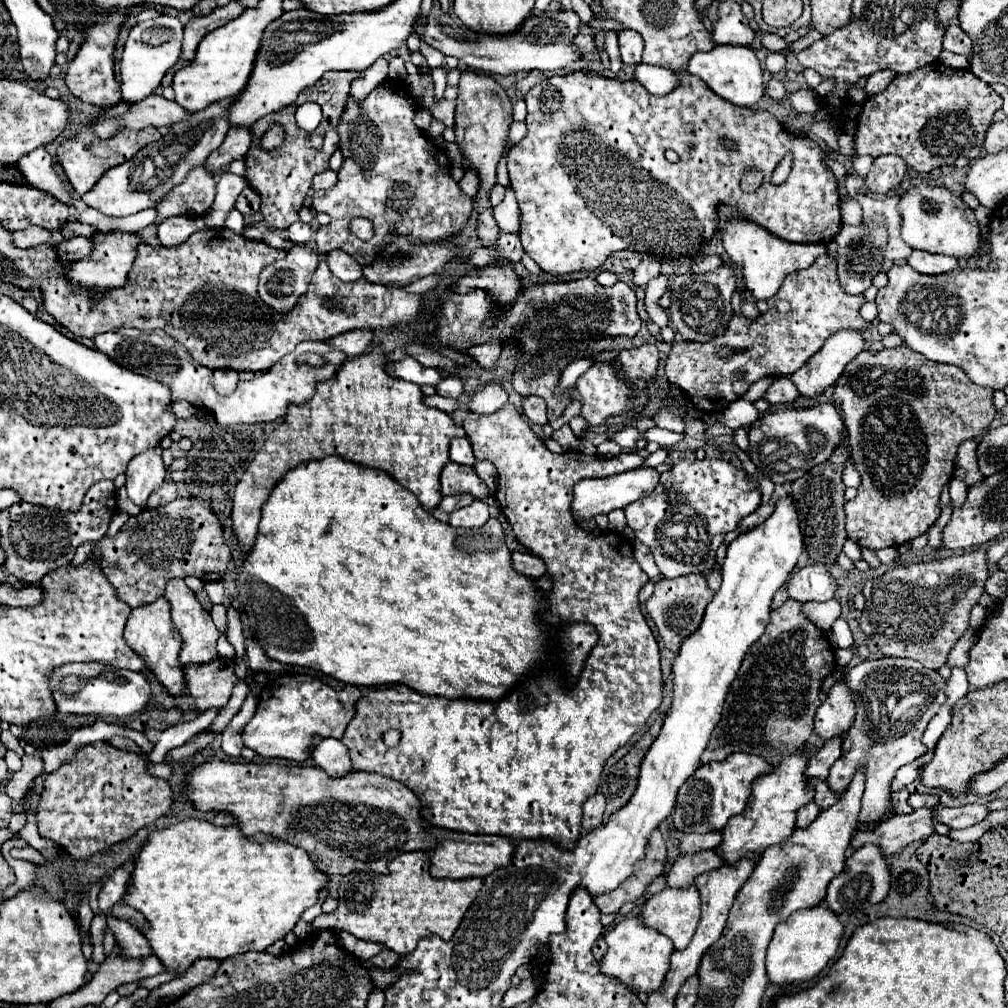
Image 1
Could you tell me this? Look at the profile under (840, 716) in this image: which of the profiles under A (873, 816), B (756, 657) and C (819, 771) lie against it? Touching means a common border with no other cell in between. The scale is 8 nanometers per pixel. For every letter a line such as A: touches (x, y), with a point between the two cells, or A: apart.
A: touches (853, 703)
B: touches (814, 715)
C: touches (833, 738)

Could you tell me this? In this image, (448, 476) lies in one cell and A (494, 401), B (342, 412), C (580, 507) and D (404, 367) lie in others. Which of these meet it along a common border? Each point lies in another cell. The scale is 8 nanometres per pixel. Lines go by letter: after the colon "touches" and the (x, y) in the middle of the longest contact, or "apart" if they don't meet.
A: apart
B: touches (439, 479)
C: apart
D: apart

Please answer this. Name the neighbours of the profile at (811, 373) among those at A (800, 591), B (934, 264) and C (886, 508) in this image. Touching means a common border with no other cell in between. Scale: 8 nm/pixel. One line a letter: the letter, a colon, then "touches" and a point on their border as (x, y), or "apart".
A: apart
B: apart
C: touches (847, 364)

